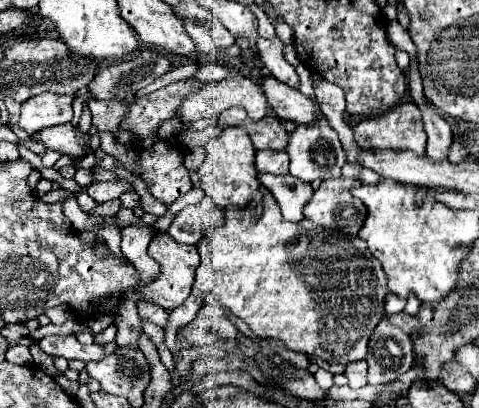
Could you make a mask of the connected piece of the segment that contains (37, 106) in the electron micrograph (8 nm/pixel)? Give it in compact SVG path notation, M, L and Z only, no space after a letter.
M47 92L47 94L39 94L27 100L25 104L21 104L19 126L29 134L37 134L43 128L71 122L73 98L75 96L59 96L59 94Z

